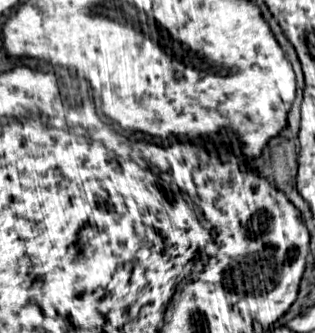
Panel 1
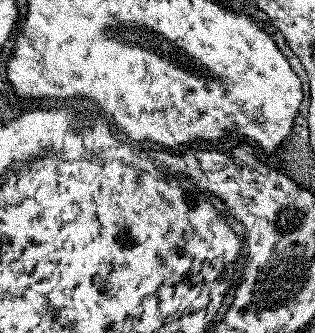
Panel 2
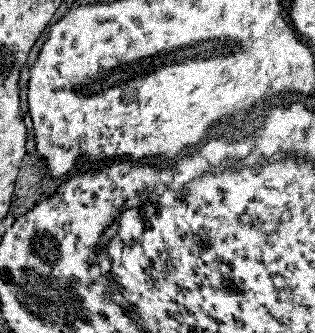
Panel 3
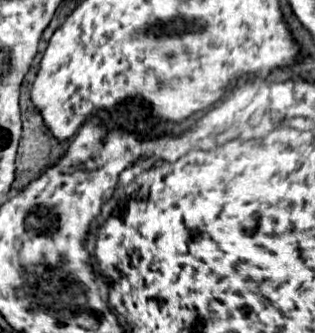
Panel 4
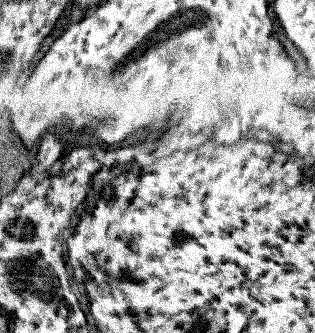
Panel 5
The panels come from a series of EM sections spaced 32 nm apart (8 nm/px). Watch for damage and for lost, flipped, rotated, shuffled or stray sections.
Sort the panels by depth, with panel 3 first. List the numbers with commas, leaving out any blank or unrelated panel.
3, 1, 2, 5, 4

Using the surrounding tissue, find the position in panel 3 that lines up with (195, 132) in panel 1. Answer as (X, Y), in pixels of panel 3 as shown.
(108, 149)

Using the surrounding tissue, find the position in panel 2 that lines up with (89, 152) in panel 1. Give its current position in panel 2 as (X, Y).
(104, 178)

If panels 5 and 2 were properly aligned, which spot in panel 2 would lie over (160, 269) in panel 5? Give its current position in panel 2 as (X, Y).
(156, 276)

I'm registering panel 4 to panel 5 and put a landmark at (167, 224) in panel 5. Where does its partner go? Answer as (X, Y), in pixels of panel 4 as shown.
(183, 221)

